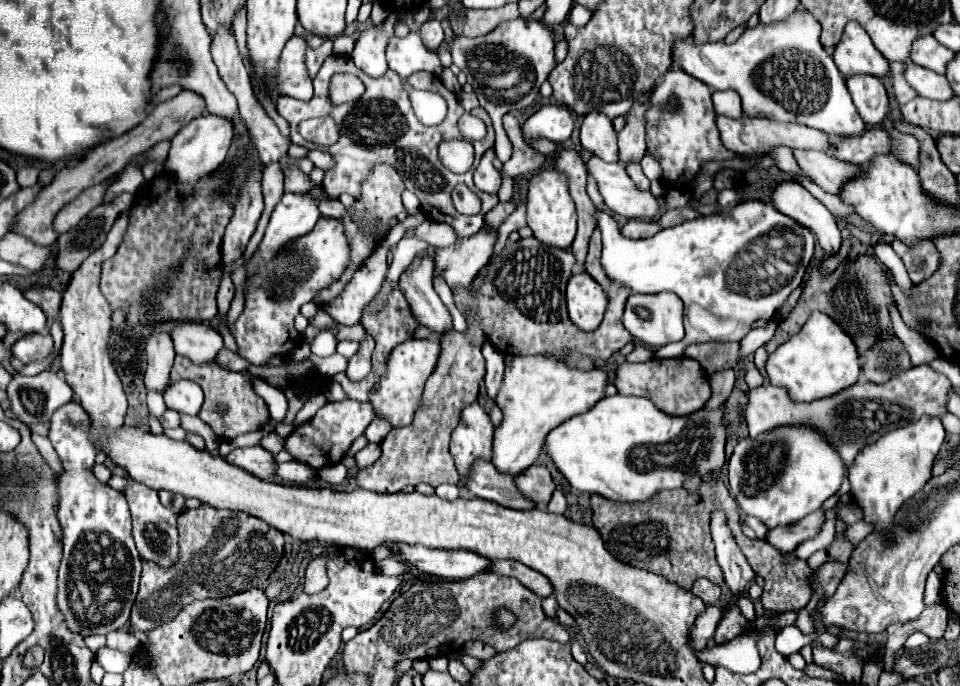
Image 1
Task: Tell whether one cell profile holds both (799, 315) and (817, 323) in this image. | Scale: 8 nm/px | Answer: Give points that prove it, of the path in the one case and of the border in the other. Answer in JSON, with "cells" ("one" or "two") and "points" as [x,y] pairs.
{"cells":"two","points":[[788,341],[800,331],[800,328],[810,317],[810,314],[815,311],[823,312],[825,315],[833,318],[842,327],[844,332]]}

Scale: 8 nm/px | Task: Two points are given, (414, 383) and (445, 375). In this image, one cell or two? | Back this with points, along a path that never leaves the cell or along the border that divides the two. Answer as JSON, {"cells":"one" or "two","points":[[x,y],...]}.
{"cells":"two","points":[[393,427],[409,426],[415,420],[416,412],[423,405],[425,385],[438,365],[441,354],[441,339]]}

